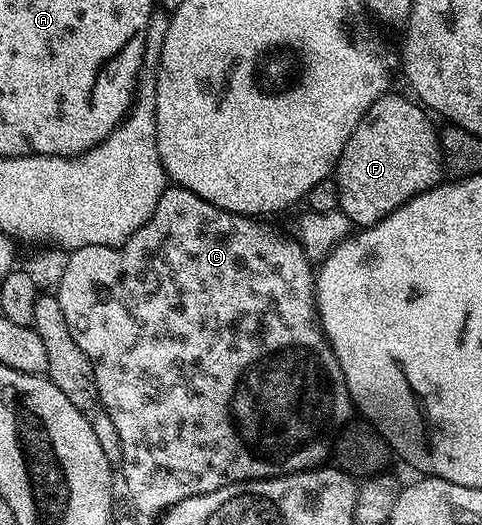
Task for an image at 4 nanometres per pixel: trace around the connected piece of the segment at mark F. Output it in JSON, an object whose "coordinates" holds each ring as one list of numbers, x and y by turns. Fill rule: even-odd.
{"coordinates":[[394,95,372,102,368,114,352,130,352,138,348,138,336,165,340,211,359,229,371,228,413,196,435,188,444,176,440,132,434,129,435,121,409,95]]}

